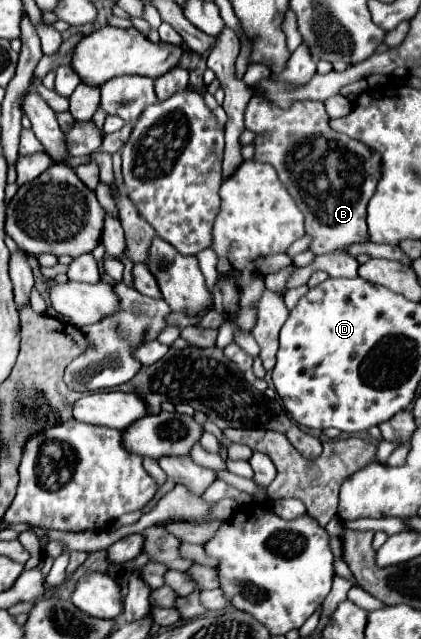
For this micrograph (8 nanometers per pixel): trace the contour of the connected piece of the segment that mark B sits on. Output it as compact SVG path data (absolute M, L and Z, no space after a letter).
M252 97L246 107L246 129L256 131L254 159L276 167L280 181L296 199L306 217L306 233L314 237L310 249L316 255L334 249L366 243L366 205L380 181L380 155L364 143L336 133L328 125L330 117L320 101L296 101L290 109L280 109L266 99Z

